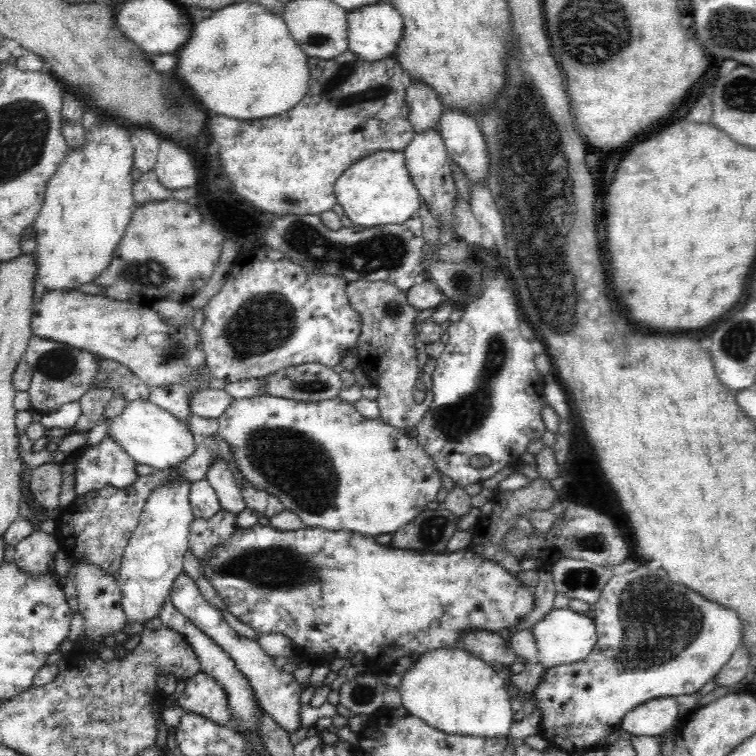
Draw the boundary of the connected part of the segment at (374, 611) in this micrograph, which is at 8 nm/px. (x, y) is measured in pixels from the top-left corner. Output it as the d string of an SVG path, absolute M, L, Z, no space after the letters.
M256 523L250 528L239 527L229 537L213 546L208 560L201 566L203 578L212 585L220 599L224 601L226 609L243 624L252 628L257 633L264 634L284 634L296 643L296 653L304 659L319 662L318 656L322 654L324 661L335 658L345 658L349 660L357 652L362 652L370 668L366 672L379 674L384 668L391 668L393 664L402 656L412 656L414 653L424 654L426 651L438 649L440 647L458 647L459 636L465 630L486 630L488 632L505 635L508 628L514 626L516 622L522 621L534 607L534 589L520 584L517 577L512 577L508 570L504 570L500 564L482 559L472 550L462 550L456 552L440 553L438 551L420 553L412 550L396 550L390 546L380 546L376 544L374 538L368 538L363 534L348 534L349 531L326 530L322 527L306 527L298 530L279 531L269 524L262 526Z

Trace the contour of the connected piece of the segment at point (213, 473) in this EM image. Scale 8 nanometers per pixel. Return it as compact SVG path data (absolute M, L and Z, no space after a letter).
M231 456L226 458L216 458L208 472L206 472L205 479L214 487L216 496L220 501L220 506L225 512L237 516L244 510L246 503L244 502L241 490L236 484L236 480L232 477L232 473L227 466L227 461Z

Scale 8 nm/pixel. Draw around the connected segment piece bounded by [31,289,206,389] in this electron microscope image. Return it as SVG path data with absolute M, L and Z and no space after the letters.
M48 289L40 300L34 300L31 333L126 365L150 389L182 379L193 381L206 363L200 333L192 324L170 326L151 307L139 308L79 290Z

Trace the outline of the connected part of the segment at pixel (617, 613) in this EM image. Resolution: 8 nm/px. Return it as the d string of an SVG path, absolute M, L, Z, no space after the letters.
M640 564L638 568L626 574L614 576L602 589L600 598L592 605L594 610L594 624L597 632L597 643L592 652L586 658L578 662L555 666L546 669L546 674L536 690L534 690L534 700L540 710L540 722L542 730L540 734L552 745L565 750L566 753L587 752L599 747L600 740L604 740L608 734L616 731L620 727L622 718L634 710L636 706L644 704L649 700L662 697L677 697L680 694L694 694L712 680L715 674L730 660L738 647L741 647L741 622L732 610L720 610L720 606L708 602L706 598L700 598L700 594L692 594L692 590L684 590L684 586L676 586L670 582L668 574L664 570L652 570L652 566Z

